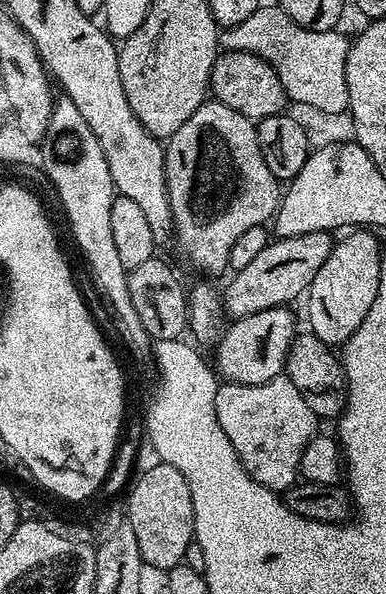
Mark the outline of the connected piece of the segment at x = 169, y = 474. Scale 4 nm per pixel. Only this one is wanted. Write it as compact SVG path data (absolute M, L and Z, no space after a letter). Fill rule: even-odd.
M162 463L136 478L129 493L127 512L135 539L139 542L139 555L146 566L168 571L182 564L189 545L194 544L191 487L175 467Z

